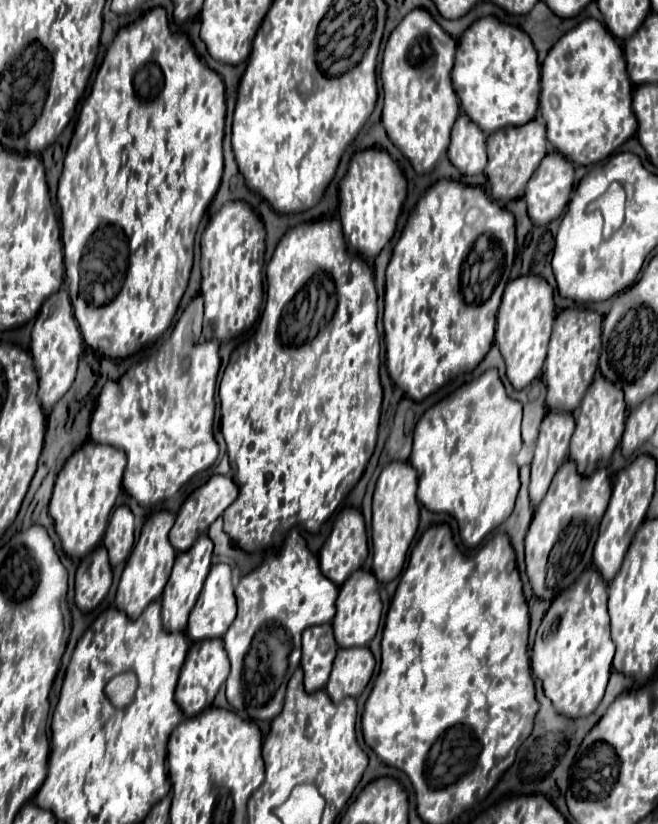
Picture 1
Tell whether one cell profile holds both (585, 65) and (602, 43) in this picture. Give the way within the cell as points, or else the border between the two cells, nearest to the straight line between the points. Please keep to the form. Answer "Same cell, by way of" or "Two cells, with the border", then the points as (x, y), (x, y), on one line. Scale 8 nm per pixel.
Same cell, by way of (591, 51)

